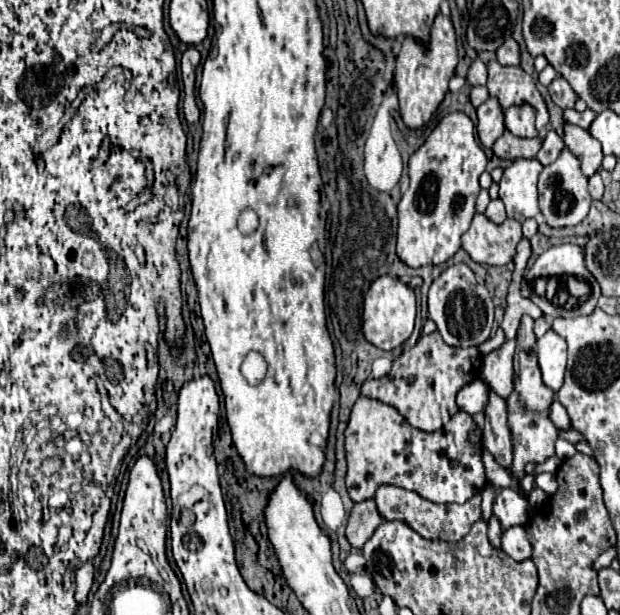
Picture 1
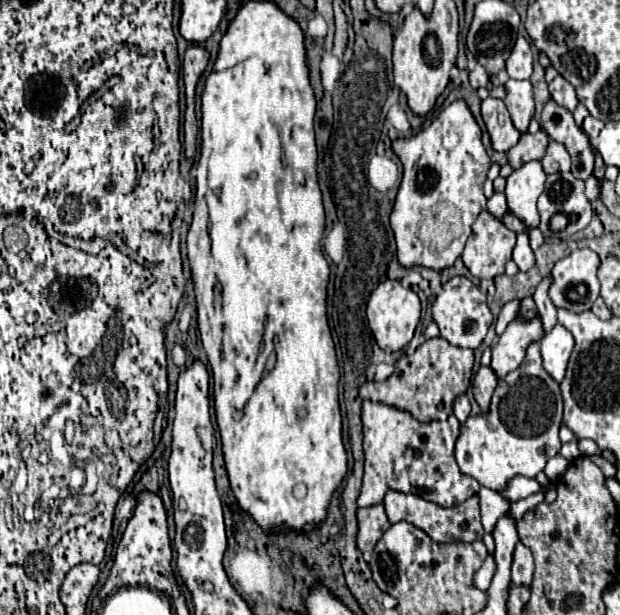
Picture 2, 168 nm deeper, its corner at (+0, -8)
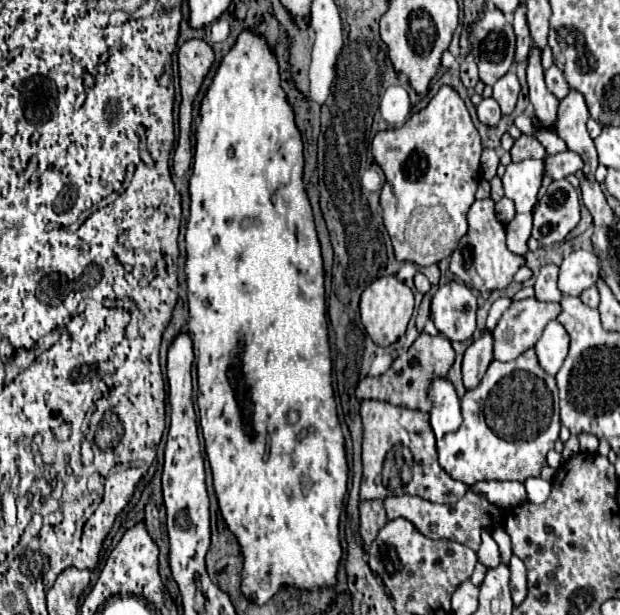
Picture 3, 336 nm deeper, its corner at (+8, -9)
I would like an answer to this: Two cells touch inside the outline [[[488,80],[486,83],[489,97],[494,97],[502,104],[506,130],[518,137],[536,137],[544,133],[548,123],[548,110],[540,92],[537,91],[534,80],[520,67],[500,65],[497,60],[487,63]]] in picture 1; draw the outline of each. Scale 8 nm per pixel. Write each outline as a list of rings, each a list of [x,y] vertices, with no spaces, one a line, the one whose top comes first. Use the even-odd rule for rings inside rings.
[[[497,60],[487,63],[488,80],[486,83],[489,97],[494,97],[502,104],[502,110],[511,105],[527,102],[536,109],[534,127],[544,133],[548,123],[548,110],[540,92],[537,91],[534,80],[520,67],[500,65]]]
[[[527,102],[511,105],[504,111],[506,130],[518,137],[536,137],[540,132],[534,127],[536,109]]]

